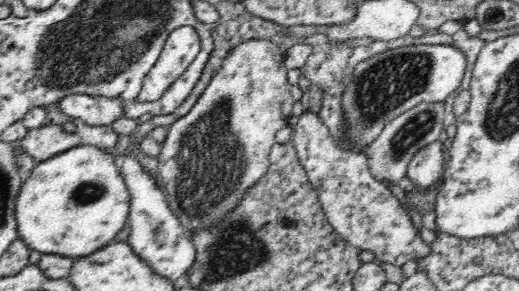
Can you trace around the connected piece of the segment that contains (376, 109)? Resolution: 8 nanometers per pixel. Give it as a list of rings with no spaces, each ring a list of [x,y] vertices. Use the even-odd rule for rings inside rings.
[[[411,45],[387,49],[355,64],[345,77],[345,89],[340,97],[343,123],[341,136],[333,137],[335,144],[343,150],[361,151],[383,131],[385,124],[420,103],[444,102],[457,91],[465,75],[465,55],[449,45]]]

